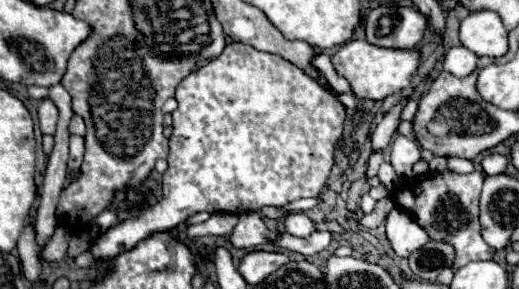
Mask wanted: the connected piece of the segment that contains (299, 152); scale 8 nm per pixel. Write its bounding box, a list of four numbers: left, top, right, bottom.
[91,42,347,260]

